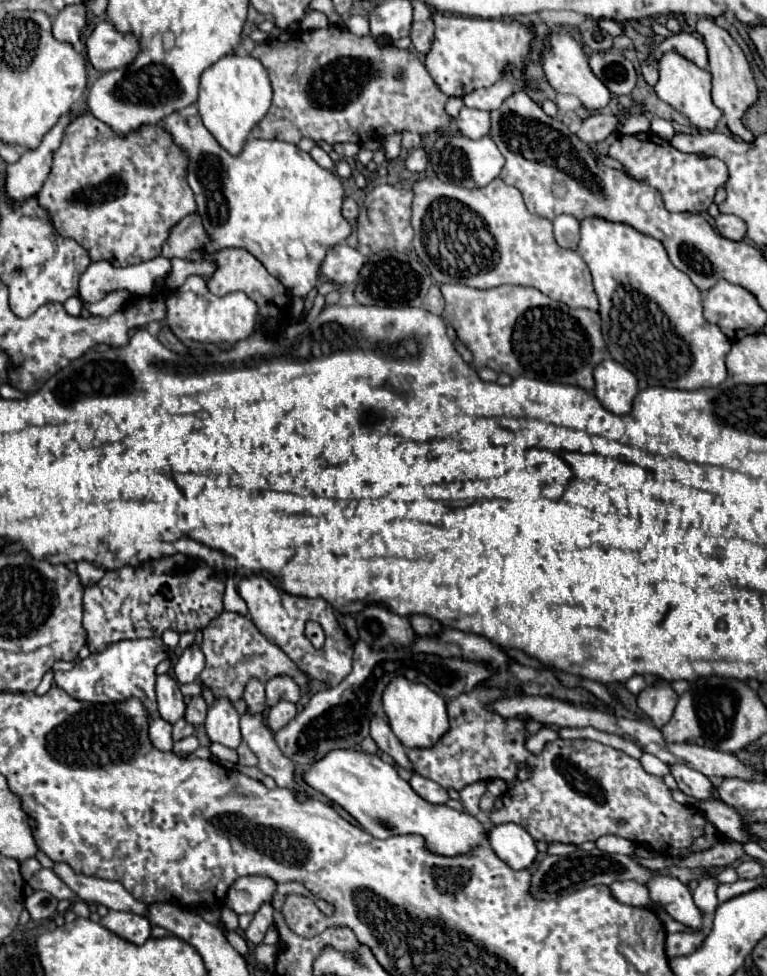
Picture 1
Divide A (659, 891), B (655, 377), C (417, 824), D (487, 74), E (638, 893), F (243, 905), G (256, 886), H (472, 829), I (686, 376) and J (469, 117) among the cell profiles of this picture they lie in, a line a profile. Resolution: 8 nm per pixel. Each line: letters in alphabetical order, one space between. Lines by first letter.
A
B I
C H
D
E
F G
J

